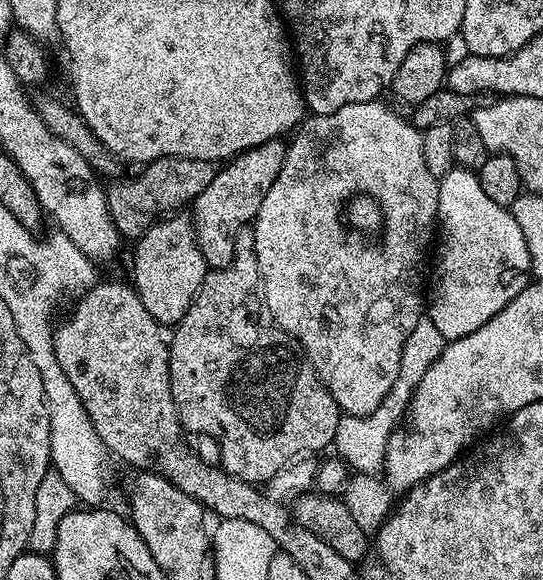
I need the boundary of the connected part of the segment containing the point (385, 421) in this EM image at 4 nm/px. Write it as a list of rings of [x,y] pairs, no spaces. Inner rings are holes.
[[[427,315],[420,317],[417,327],[413,327],[413,332],[409,334],[409,339],[405,339],[405,347],[401,351],[401,371],[397,371],[397,383],[393,383],[381,407],[364,417],[340,416],[333,449],[339,452],[336,454],[346,461],[356,474],[379,475],[384,472],[387,464],[385,451],[389,439],[395,434],[395,430],[400,428],[403,413],[407,410],[417,383],[421,383],[425,371],[429,371],[429,367],[441,355],[444,344],[443,336],[430,318]]]

